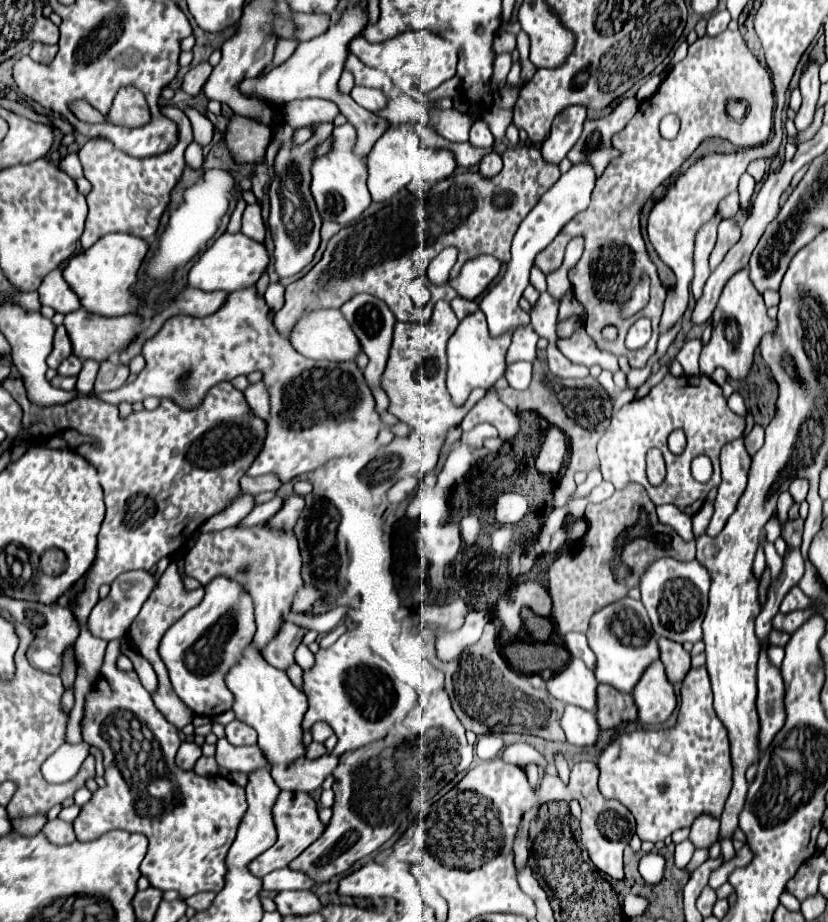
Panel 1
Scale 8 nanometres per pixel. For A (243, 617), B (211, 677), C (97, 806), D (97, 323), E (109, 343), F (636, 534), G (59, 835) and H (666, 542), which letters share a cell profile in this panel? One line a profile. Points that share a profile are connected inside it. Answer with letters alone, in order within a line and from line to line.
A B
C
D E
F H
G

